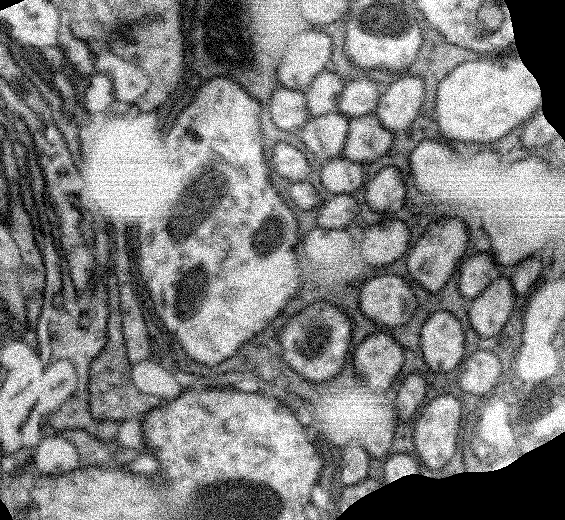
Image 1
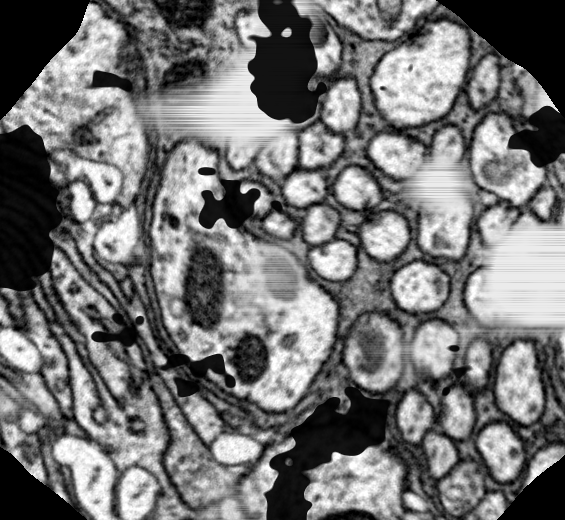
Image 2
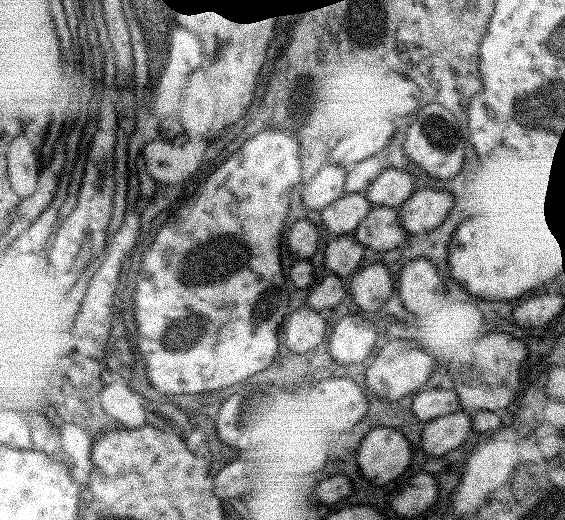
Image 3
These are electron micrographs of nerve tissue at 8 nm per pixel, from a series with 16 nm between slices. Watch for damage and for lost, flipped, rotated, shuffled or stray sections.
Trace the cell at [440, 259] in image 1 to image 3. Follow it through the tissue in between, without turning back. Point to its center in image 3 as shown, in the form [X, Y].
[402, 368]

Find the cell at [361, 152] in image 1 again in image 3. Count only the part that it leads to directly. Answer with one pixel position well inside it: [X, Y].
[380, 230]

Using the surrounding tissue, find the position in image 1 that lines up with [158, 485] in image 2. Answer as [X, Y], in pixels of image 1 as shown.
[75, 386]

